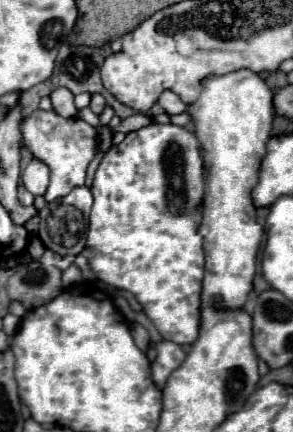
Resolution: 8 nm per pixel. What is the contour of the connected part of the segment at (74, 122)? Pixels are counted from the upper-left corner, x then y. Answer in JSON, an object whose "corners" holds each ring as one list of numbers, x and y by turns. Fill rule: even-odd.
{"corners":[[34,110,20,124,22,146,32,154,32,158,44,162,50,168,50,186,48,186,48,202,64,198,72,188,84,186,86,168,96,154,98,148,98,132,84,122,82,118,64,118,54,110]]}

